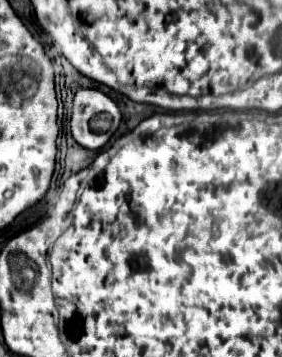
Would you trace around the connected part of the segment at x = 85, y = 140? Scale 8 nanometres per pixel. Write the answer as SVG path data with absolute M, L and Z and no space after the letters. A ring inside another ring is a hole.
M79 89L73 97L73 113L71 113L69 125L71 125L73 139L81 147L91 149L91 151L101 149L111 137L111 135L95 135L91 131L89 121L97 113L109 113L113 117L113 129L111 129L111 135L113 135L121 121L121 113L119 113L119 107L115 105L115 101L97 89Z

